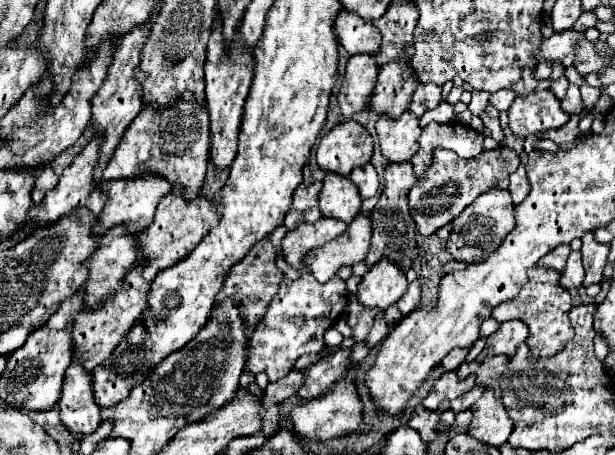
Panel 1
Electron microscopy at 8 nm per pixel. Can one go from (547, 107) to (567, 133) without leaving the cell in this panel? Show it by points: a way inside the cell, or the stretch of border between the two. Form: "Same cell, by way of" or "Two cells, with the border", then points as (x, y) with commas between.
Two cells, with the border (535, 134), (547, 130), (557, 129), (561, 126), (564, 126), (569, 121), (570, 115)

